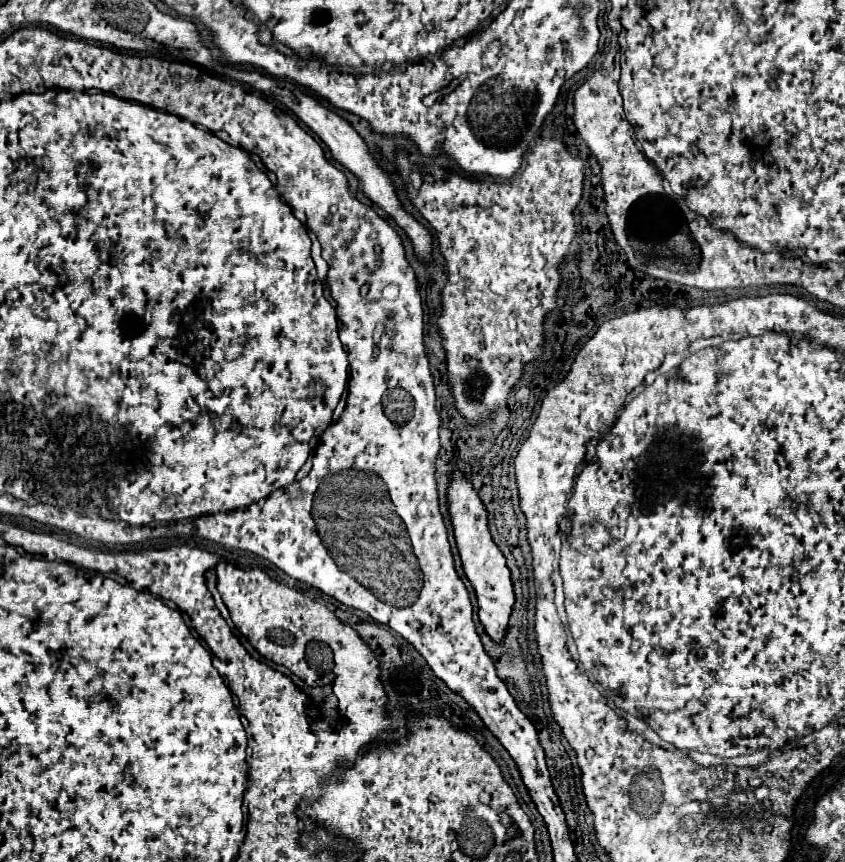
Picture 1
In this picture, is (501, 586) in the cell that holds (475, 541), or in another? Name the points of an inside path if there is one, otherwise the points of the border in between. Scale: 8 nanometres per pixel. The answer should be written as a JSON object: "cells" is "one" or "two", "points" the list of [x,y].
{"cells":"one","points":[[482,570]]}

